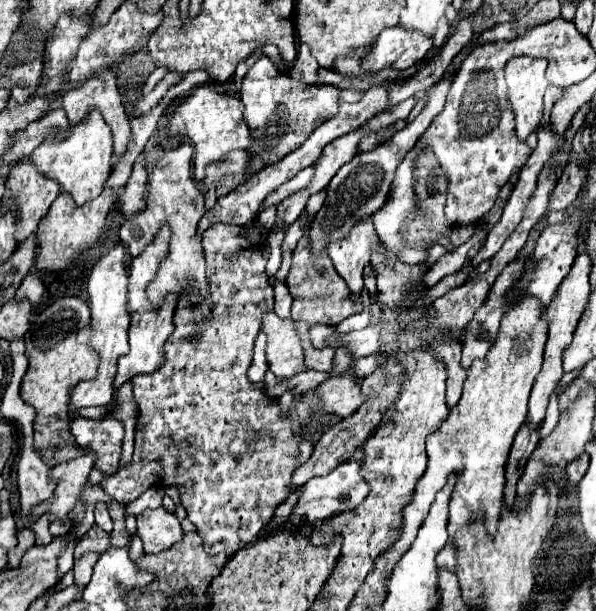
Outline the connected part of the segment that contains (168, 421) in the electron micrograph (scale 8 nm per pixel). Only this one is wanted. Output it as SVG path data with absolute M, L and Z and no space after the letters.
M213 224L213 228L205 230L203 234L203 248L205 248L205 260L207 260L207 278L211 284L211 296L201 302L195 308L177 308L173 322L175 322L175 330L173 334L167 338L165 344L165 362L161 364L161 368L153 374L139 374L135 376L133 382L133 400L137 402L139 408L139 416L137 416L137 426L135 426L135 452L133 452L133 460L129 462L129 466L121 466L117 474L113 474L111 478L103 478L101 488L117 502L121 504L129 504L133 500L137 500L143 492L147 492L151 486L175 486L179 490L181 496L181 504L187 510L187 518L195 524L197 532L203 538L203 548L207 554L219 554L225 552L227 556L233 556L239 548L247 546L249 542L253 542L261 528L271 520L275 508L287 498L287 484L291 482L291 474L295 472L295 468L299 468L301 464L305 464L311 458L313 446L305 436L295 436L291 430L291 420L289 416L281 418L281 408L273 406L273 400L269 396L265 396L263 392L263 384L251 384L247 380L247 368L251 366L251 358L253 358L253 344L255 344L255 336L261 328L261 318L265 312L273 310L273 288L267 282L267 274L265 274L265 258L261 254L261 248L255 246L253 242L249 242L243 236L243 228L241 226L231 226L231 224Z

